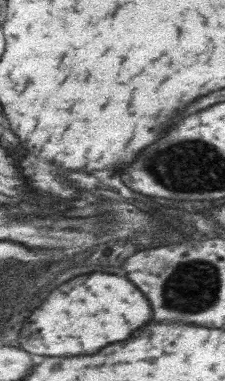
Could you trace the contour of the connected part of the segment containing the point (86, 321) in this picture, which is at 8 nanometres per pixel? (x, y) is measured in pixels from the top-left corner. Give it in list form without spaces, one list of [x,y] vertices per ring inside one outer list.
[[[107,273],[75,277],[55,287],[19,329],[19,347],[45,357],[91,355],[109,343],[125,341],[135,329],[151,321],[147,299],[125,279]]]

